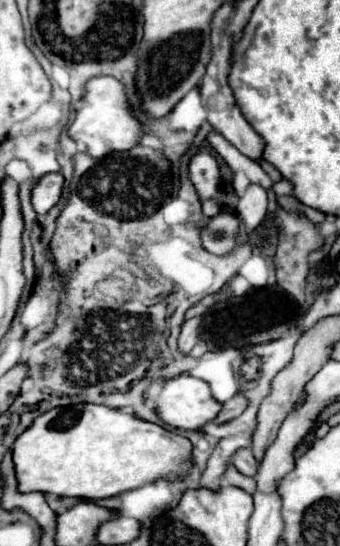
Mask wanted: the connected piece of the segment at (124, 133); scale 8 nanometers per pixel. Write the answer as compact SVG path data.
M93 77L85 83L85 93L83 93L83 107L75 111L75 119L67 129L67 135L85 147L85 153L89 153L93 159L107 157L109 153L117 151L129 151L135 147L141 139L141 125L133 117L125 89L123 85L113 79L113 77Z

